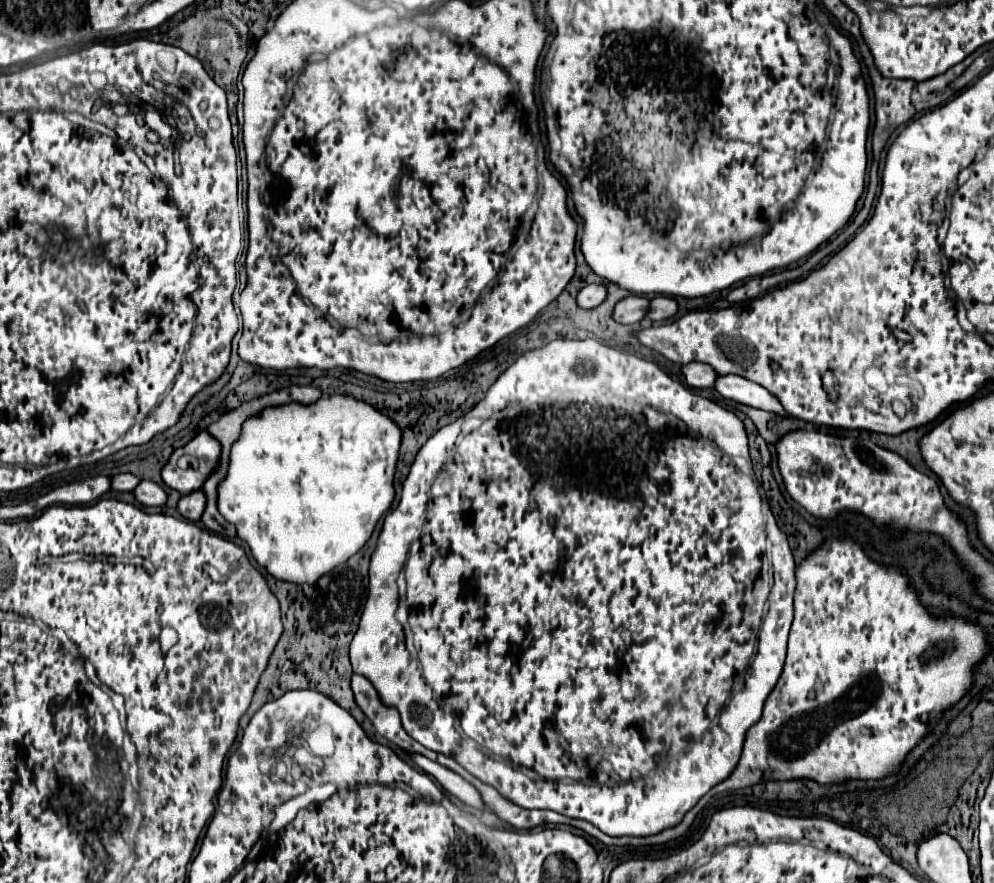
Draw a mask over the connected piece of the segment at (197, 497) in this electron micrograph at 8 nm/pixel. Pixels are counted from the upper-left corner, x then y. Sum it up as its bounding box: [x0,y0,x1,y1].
[178,490,206,522]

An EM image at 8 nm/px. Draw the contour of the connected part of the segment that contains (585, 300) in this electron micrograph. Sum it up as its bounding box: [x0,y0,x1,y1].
[578,284,606,308]

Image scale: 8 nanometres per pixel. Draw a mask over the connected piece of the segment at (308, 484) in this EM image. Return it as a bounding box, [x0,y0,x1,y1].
[218,396,402,584]

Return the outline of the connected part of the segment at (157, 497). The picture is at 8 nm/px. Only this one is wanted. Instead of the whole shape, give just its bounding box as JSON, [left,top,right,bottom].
[134,480,168,506]

